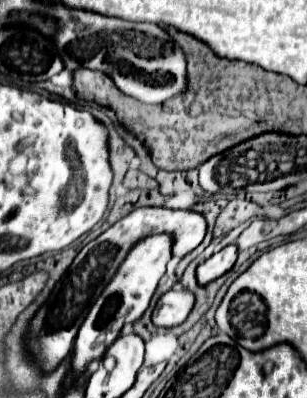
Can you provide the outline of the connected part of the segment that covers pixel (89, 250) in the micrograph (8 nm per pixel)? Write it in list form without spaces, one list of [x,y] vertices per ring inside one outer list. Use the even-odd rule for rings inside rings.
[[[143,207],[131,211],[127,217],[119,219],[115,225],[111,225],[105,233],[101,233],[97,239],[87,243],[75,261],[71,263],[69,271],[63,275],[63,279],[55,285],[53,295],[49,301],[37,311],[37,315],[31,321],[27,345],[29,351],[35,355],[37,363],[43,371],[53,371],[67,355],[71,355],[79,325],[83,323],[83,317],[87,315],[87,309],[107,285],[107,279],[111,279],[111,273],[115,273],[119,261],[123,261],[127,249],[139,241],[139,237],[147,237],[149,233],[171,233],[175,237],[175,257],[185,257],[189,251],[193,251],[205,237],[207,221],[197,211],[175,211],[165,207]]]

